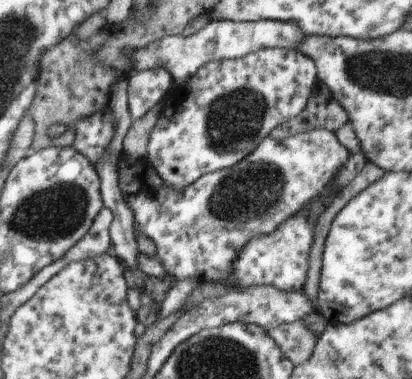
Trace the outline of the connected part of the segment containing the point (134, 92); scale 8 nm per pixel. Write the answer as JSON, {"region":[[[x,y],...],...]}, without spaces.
{"region":[[[164,69],[134,72],[127,81],[129,113],[133,120],[140,120],[171,92],[173,78]]]}

